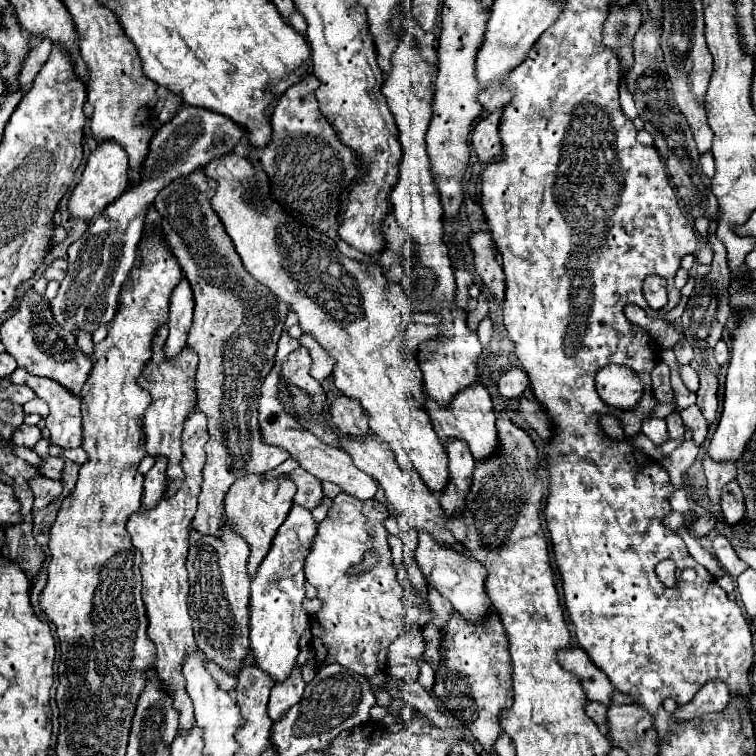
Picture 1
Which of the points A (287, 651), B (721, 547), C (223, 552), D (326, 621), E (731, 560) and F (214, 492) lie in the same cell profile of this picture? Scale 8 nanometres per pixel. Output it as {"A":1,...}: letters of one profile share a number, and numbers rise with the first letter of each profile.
{"A":1,"B":2,"C":3,"D":4,"E":2,"F":5}

